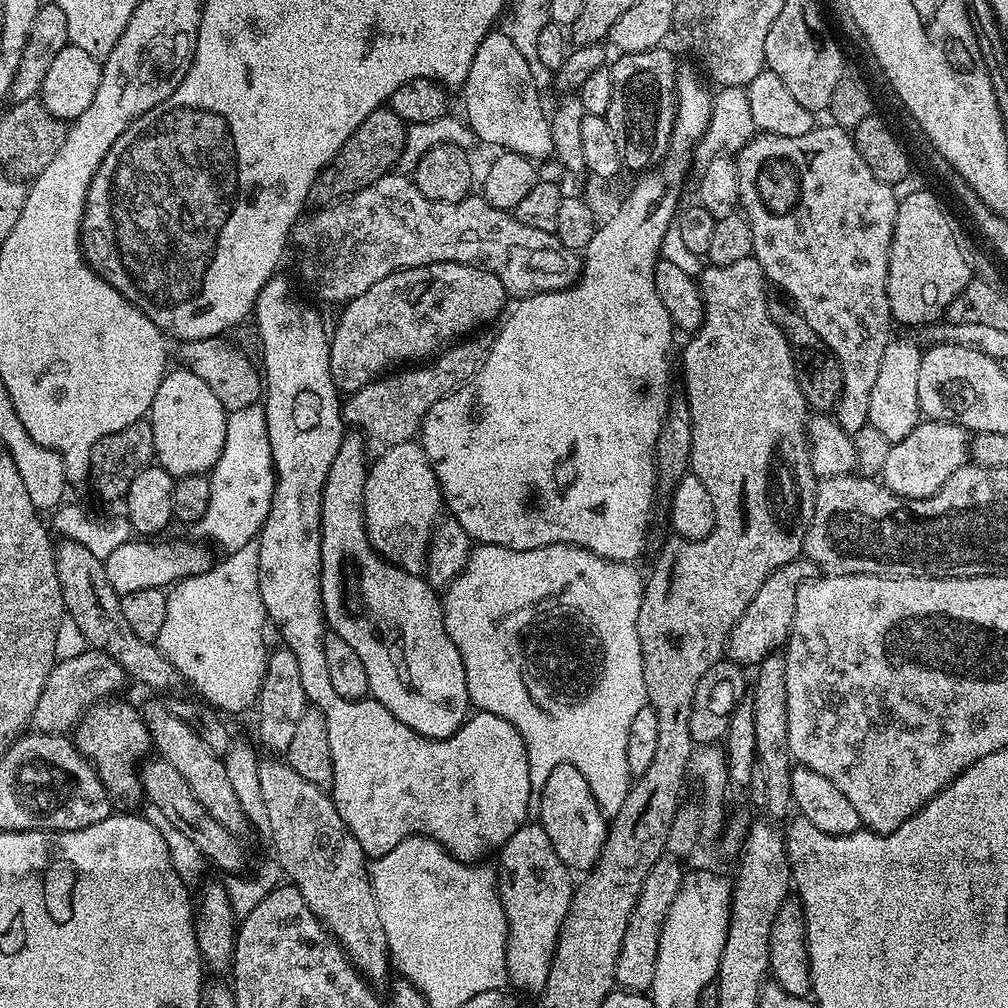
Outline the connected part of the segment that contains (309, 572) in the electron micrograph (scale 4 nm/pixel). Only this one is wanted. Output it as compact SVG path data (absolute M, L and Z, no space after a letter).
M277 274L262 286L262 290L256 299L254 309L254 321L256 320L256 332L260 335L260 344L264 347L264 368L262 367L262 407L264 417L266 418L266 434L270 438L270 454L272 455L272 465L276 471L276 485L274 486L274 498L270 506L270 514L266 518L264 527L261 528L258 537L260 549L258 550L258 582L260 583L260 593L264 610L269 621L272 620L280 627L280 636L283 647L290 649L294 658L298 658L298 670L302 677L302 690L306 690L306 698L309 705L320 709L323 712L328 723L328 733L330 734L330 758L334 758L334 778L330 795L342 822L354 834L358 846L362 846L365 857L375 858L382 854L390 854L398 842L402 842L411 836L429 836L436 840L444 849L446 849L455 860L462 861L463 864L476 864L484 862L488 855L495 853L503 844L506 844L511 836L516 834L522 825L529 819L528 803L533 803L534 793L532 783L530 782L530 766L528 765L528 755L526 746L522 742L522 734L506 718L498 714L490 714L479 710L473 711L464 724L457 730L453 736L447 736L444 740L432 740L428 736L418 734L410 730L386 706L382 706L378 701L371 698L362 700L343 700L338 694L334 694L334 686L330 686L330 678L326 674L326 654L324 653L324 633L326 631L326 621L324 619L324 607L320 597L320 515L322 514L322 490L326 486L326 474L330 474L330 465L334 463L334 458L338 454L338 446L342 446L346 435L346 425L344 423L344 414L342 411L342 396L332 381L330 374L330 339L329 329L324 329L324 320L292 289L292 284L288 280L283 280L283 275Z

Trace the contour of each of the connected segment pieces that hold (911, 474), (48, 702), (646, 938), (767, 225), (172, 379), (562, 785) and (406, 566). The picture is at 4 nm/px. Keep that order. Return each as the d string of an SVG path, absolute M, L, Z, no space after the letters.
M925 419L906 438L892 444L890 454L886 454L886 466L882 473L882 483L894 494L911 500L926 500L940 489L970 456L970 433L958 424L947 424L945 420Z
M89 648L88 651L74 658L57 660L50 670L50 678L46 678L42 696L34 706L31 727L38 732L67 733L75 729L76 725L84 719L84 713L91 710L95 704L119 697L124 683L126 677L122 666L118 666L118 662L110 658L110 654L102 654L96 648Z
M667 854L646 874L646 882L642 882L642 890L638 894L638 902L630 914L630 922L626 926L626 938L622 938L622 950L618 954L616 967L616 983L621 989L647 993L654 982L654 966L658 958L658 938L662 934L662 926L666 922L666 914L670 914L670 906L680 892L684 881L685 869L680 869L681 861Z
M814 126L806 134L798 134L798 138L786 138L782 134L770 134L769 132L753 136L751 142L735 157L738 186L740 187L739 207L742 209L742 215L748 219L750 226L752 255L762 266L765 277L771 283L773 280L785 292L781 293L799 310L802 318L806 318L806 322L810 322L810 326L814 326L814 334L818 334L821 344L831 350L838 358L844 389L839 402L836 403L834 419L840 423L842 430L846 430L849 434L855 434L868 425L870 394L874 390L874 381L878 379L878 366L882 366L882 354L886 354L886 346L894 336L894 332L892 332L894 321L888 301L886 282L888 281L890 246L894 238L894 222L896 221L898 201L892 185L874 178L874 170L870 170L870 166L866 166L866 161L862 159L862 154L858 154L853 133L847 128L827 127Z
M183 366L174 368L165 371L152 403L150 423L156 430L155 459L174 478L211 473L212 465L222 454L221 444L226 442L228 413L218 402L218 394L198 374Z
M560 763L556 766L538 794L537 806L538 823L543 826L546 836L553 843L558 858L561 858L563 864L573 873L590 872L604 849L610 826L590 790L589 783L579 773L578 768L570 763Z
M415 439L398 442L383 449L379 455L377 460L375 457L371 461L366 478L364 525L368 531L368 540L388 563L395 564L404 572L423 573L428 562L428 545L432 542L432 529L442 516L442 493L438 478L432 469L432 461L428 459L423 446Z

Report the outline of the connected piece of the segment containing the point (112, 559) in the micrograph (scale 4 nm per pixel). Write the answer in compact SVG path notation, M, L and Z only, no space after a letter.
M130 538L127 543L118 546L118 550L114 550L114 554L110 554L104 560L106 578L110 578L110 586L114 586L114 590L121 597L147 588L167 589L191 576L206 574L206 570L210 570L213 566L214 557L207 552L209 549L203 543L200 543L201 545L184 542L178 544L156 543L160 542Z

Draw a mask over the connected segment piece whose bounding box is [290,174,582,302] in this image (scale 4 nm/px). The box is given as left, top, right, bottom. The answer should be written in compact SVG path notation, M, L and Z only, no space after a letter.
M389 174L378 178L378 182L358 190L353 196L346 196L315 210L317 212L309 211L296 221L290 244L293 249L296 247L296 256L300 259L301 278L312 287L314 295L324 300L347 302L370 290L374 282L401 268L417 268L442 262L475 264L477 268L485 268L499 278L512 298L562 292L572 287L580 277L581 253L562 246L555 232L534 230L534 226L518 222L511 211L490 206L490 202L486 202L480 194L469 194L465 200L449 204L428 200L426 194L419 192L415 183L404 174Z

